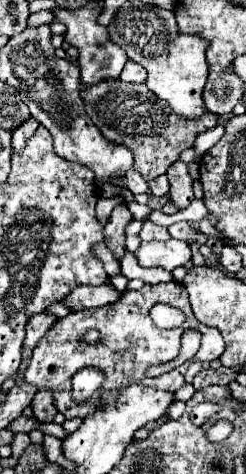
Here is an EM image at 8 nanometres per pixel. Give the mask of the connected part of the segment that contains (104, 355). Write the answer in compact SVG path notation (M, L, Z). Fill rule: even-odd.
M169 281L169 283L159 283L159 285L143 285L139 291L129 291L129 289L123 291L121 301L115 301L113 305L105 305L101 309L89 309L89 311L75 311L75 313L69 313L67 317L57 319L55 325L47 331L47 335L33 349L33 357L25 369L25 383L35 385L37 389L49 389L53 393L57 411L61 411L67 419L73 419L73 417L85 419L89 413L95 413L99 409L99 401L81 403L81 405L73 403L71 375L75 371L79 371L81 367L93 365L93 367L103 369L105 391L117 391L129 383L139 383L145 387L155 387L155 389L165 389L165 391L177 391L183 387L183 375L185 375L189 363L193 363L193 361L209 363L209 361L217 359L223 353L223 349L225 349L225 343L223 343L221 333L213 327L199 323L193 317L189 297L181 283ZM157 303L165 303L165 305L179 309L187 317L185 323L177 329L159 329L149 317L151 307ZM91 327L97 327L101 333L101 341L97 345L85 345L81 341L83 333ZM185 329L197 329L203 335L197 355L191 361L175 367L173 371L169 371L165 375L147 377L145 373L149 367L169 363L179 355L179 339Z

